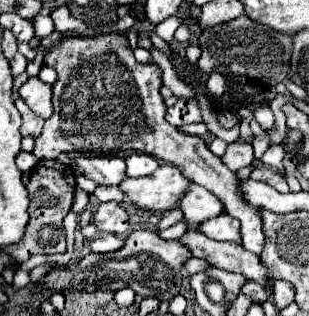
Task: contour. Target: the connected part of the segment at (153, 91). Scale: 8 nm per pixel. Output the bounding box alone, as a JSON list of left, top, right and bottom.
[34,33,264,255]

